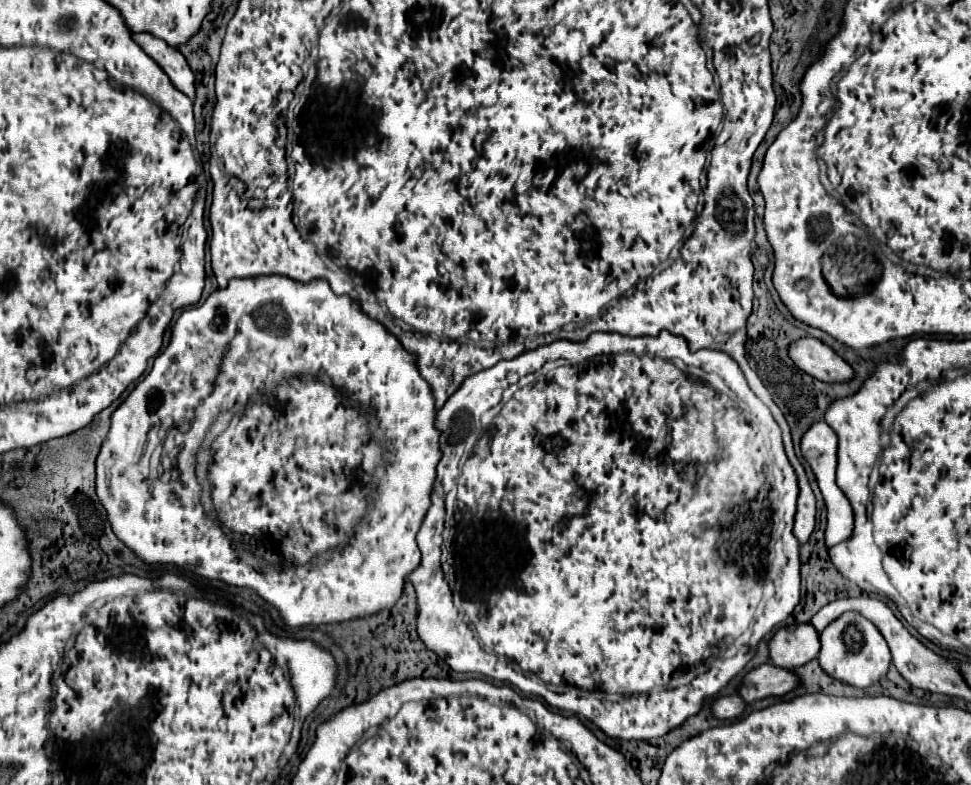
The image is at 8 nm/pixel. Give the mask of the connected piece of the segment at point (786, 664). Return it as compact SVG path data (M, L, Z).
M789 625L779 629L767 643L769 661L783 669L795 669L815 659L819 635L811 625Z

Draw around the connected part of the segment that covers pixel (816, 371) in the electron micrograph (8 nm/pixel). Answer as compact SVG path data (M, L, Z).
M803 337L791 343L787 349L791 361L807 375L819 381L845 381L853 377L853 369L831 347L815 337Z

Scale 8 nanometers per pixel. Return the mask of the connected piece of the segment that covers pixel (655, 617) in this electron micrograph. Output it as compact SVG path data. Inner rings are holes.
M661 331L657 337L625 337L619 333L593 333L585 341L555 341L551 345L543 345L533 351L527 351L511 361L499 361L491 369L483 369L475 375L469 375L459 387L459 391L455 391L455 395L447 399L443 409L437 411L437 427L441 427L443 457L437 465L435 493L431 495L433 503L417 533L417 543L423 553L423 559L421 565L411 575L419 603L417 633L421 641L431 651L435 651L453 671L479 673L495 684L511 683L523 693L545 699L551 707L593 721L609 737L655 739L655 737L663 737L669 729L681 725L687 717L695 715L707 697L719 693L719 689L725 687L725 683L742 671L753 658L751 655L759 639L765 637L777 623L785 621L801 600L800 543L793 537L792 532L795 503L799 494L797 475L791 463L787 461L777 423L773 421L765 405L749 389L739 365L723 351L699 349L691 353L685 339L675 337L669 331ZM675 359L683 361L685 365L695 365L709 373L717 373L722 380L721 388L713 389L707 383L699 381L697 377L685 373L673 363ZM527 375L535 375L533 383L519 389L513 395L513 399L501 409L501 413L497 413L497 417L491 421L491 425L483 431L483 435L473 445L471 457L459 469L459 461L465 453L465 439L467 435L473 435L473 427L479 427L481 415L501 403L503 391L509 385L517 383L521 377ZM455 485L457 485L457 497L455 497L455 505L447 507L445 533L443 533L445 497ZM769 548L773 550L774 556L766 568L766 577L773 584L775 582L775 587L763 587L765 559ZM441 549L443 549L443 561L439 561ZM453 601L461 609L461 615L467 617L467 623L463 623ZM529 673L537 675L539 681L529 681Z

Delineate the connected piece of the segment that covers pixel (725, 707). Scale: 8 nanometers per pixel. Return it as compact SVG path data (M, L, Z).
M727 695L727 697L719 697L711 703L711 713L717 719L735 719L743 713L745 703L739 695Z

